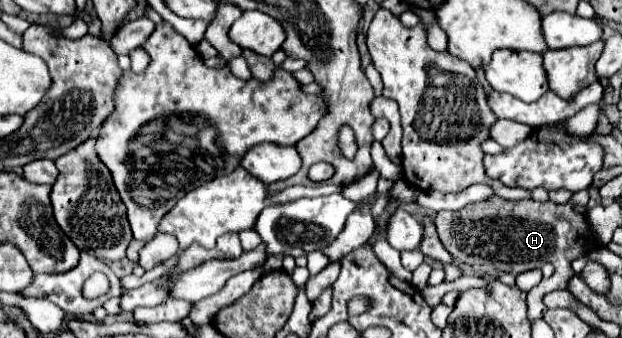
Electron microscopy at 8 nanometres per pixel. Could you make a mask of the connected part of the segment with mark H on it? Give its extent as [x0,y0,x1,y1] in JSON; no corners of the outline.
[435,190,595,318]

